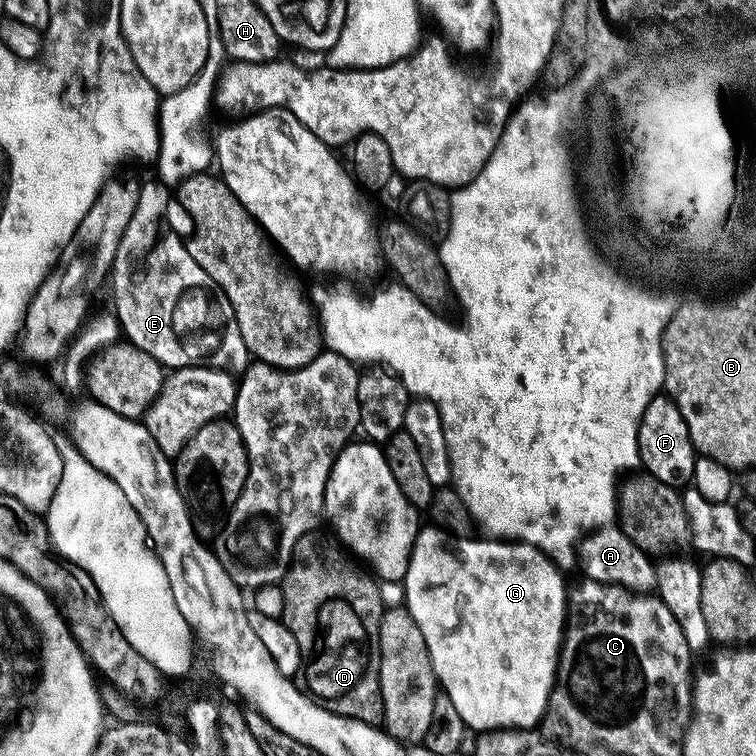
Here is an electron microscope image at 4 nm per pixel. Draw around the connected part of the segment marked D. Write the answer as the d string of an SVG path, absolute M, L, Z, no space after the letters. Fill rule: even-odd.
M308 556L305 560L293 559L284 576L282 620L292 631L302 653L302 677L308 683L307 691L317 701L323 702L340 716L376 724L384 715L380 693L380 662L378 630L380 619L386 611L386 603L380 597L381 585L371 575L363 576L355 563L331 560L328 556Z

